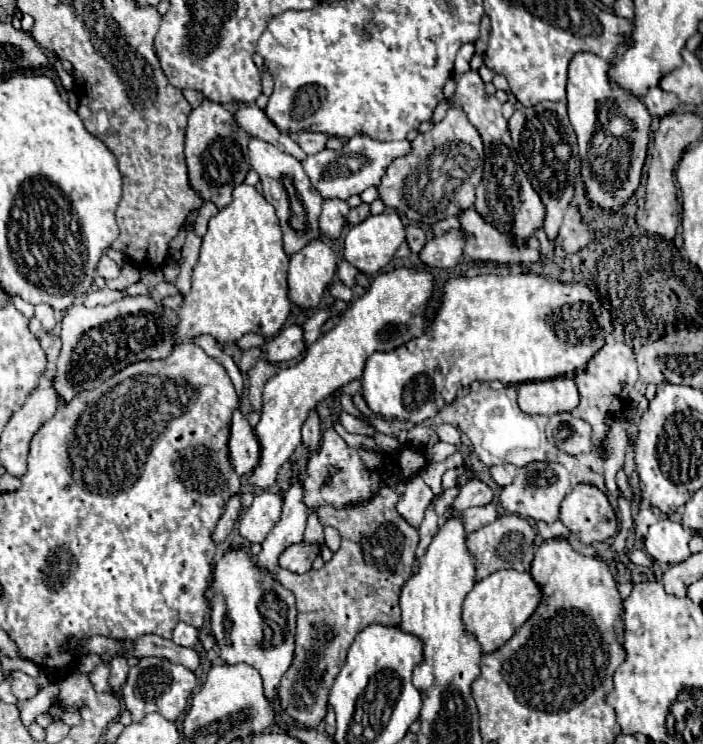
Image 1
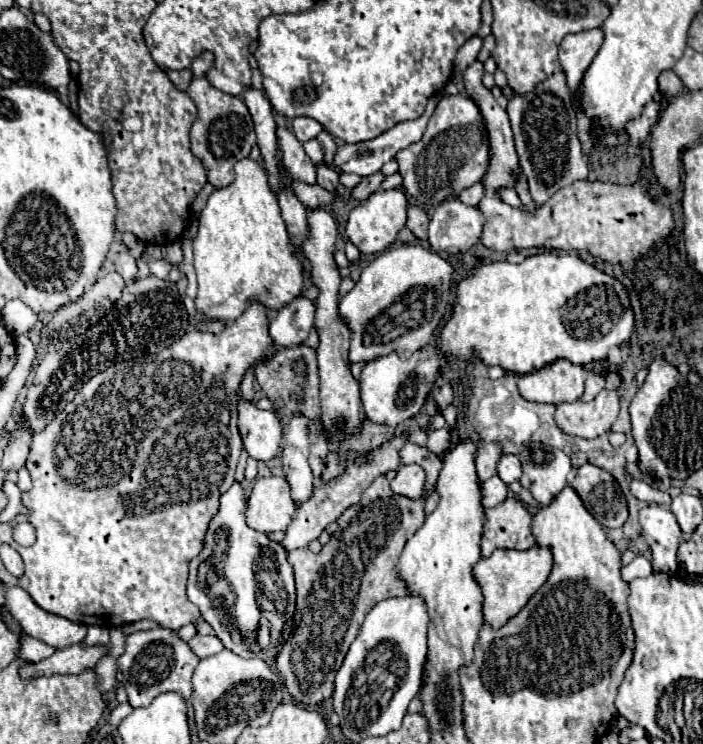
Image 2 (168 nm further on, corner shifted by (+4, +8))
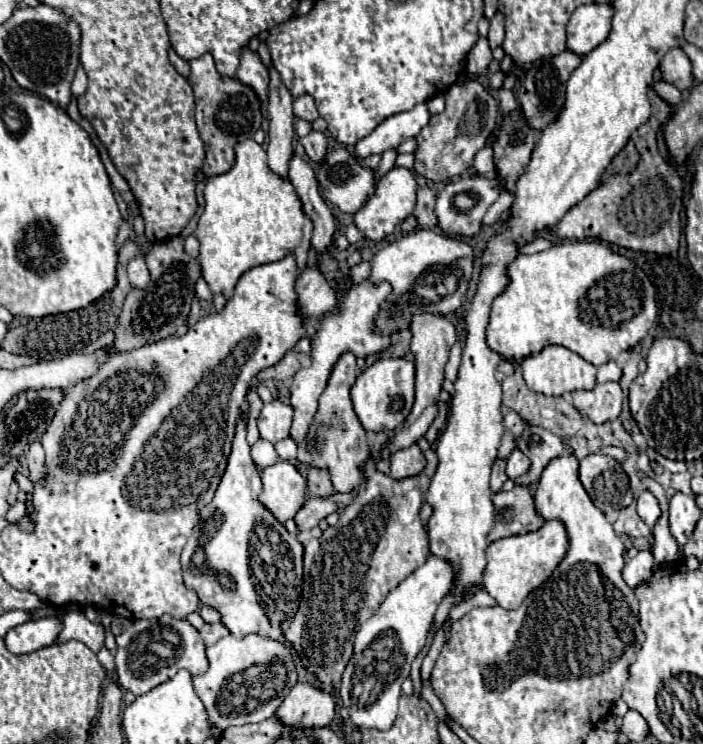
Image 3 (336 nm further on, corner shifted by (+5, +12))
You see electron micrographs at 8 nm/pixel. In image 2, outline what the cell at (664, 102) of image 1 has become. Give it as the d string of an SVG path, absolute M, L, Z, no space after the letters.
M667 70L659 76L659 92L665 96L665 98L673 98L673 96L679 96L683 92L683 84L681 80L675 76L675 72Z

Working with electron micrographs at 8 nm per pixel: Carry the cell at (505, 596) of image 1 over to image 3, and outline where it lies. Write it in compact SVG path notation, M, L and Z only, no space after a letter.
M548 520L536 532L528 532L528 534L520 534L520 536L508 536L508 538L492 542L486 550L488 564L486 564L484 574L482 574L486 592L502 608L516 610L534 588L538 588L542 582L546 582L552 576L556 566L564 560L568 546L570 546L568 532L560 520Z

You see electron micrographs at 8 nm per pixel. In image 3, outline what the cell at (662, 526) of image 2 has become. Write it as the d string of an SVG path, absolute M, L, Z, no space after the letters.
M644 490L640 496L638 496L638 514L640 518L648 524L648 526L654 526L656 520L660 518L660 506L658 506L658 500L652 492Z

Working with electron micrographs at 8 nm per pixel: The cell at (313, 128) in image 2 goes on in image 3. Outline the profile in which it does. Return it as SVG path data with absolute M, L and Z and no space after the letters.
M302 94L294 100L294 114L308 120L308 122L314 122L318 118L318 110L316 110L316 102L310 94Z

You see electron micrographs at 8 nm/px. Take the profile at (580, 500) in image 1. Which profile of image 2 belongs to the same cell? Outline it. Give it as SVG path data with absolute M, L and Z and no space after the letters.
M583 464L577 470L577 476L569 482L569 486L577 492L587 504L589 514L595 516L595 520L605 528L619 528L627 520L627 504L625 498L613 480L611 474L605 470Z

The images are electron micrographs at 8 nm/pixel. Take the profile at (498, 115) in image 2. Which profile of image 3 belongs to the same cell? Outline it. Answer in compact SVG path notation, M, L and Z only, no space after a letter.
M480 38L476 42L476 46L470 50L466 70L472 72L472 74L484 74L488 70L490 60L492 60L492 50L488 46L488 40L486 38Z

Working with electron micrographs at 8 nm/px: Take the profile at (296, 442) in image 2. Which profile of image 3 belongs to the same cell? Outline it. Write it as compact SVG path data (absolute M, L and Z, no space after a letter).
M366 278L360 284L352 286L350 292L346 292L346 296L342 298L336 312L328 312L318 320L318 330L312 338L312 364L308 368L300 368L294 374L292 388L290 388L290 392L292 392L290 404L294 406L294 422L292 422L292 430L290 430L292 440L298 442L298 440L302 440L302 436L306 436L310 420L314 418L314 412L316 412L318 398L326 388L326 382L330 378L334 364L338 362L338 358L344 352L352 352L358 358L366 358L370 354L382 354L384 350L390 348L390 338L376 332L376 318L378 318L380 306L386 302L390 292L392 292L392 286L388 282L372 284Z

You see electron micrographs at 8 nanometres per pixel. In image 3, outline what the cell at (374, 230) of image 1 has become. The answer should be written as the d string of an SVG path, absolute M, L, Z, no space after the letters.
M394 166L386 176L380 178L374 196L370 196L370 200L354 214L354 224L360 228L360 232L370 238L370 240L382 240L388 234L392 234L392 230L412 214L414 204L416 204L416 178L414 172L402 166Z

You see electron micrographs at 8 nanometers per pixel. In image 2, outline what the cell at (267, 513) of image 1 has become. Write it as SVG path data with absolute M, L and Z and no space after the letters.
M267 476L259 478L247 498L247 524L263 534L275 530L287 530L297 506L289 496L289 484L285 478Z

